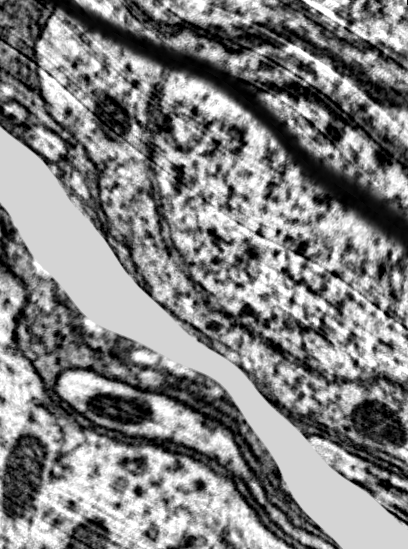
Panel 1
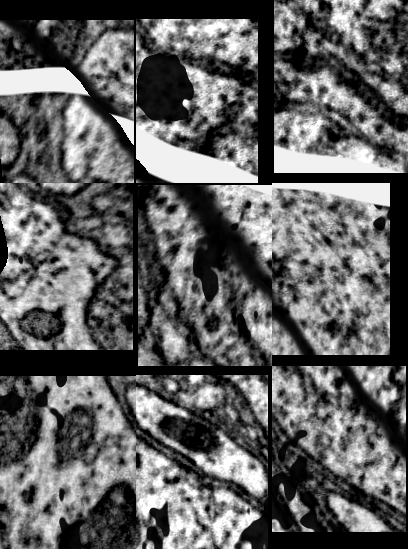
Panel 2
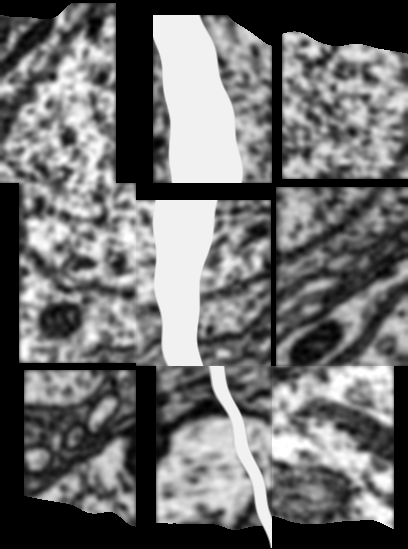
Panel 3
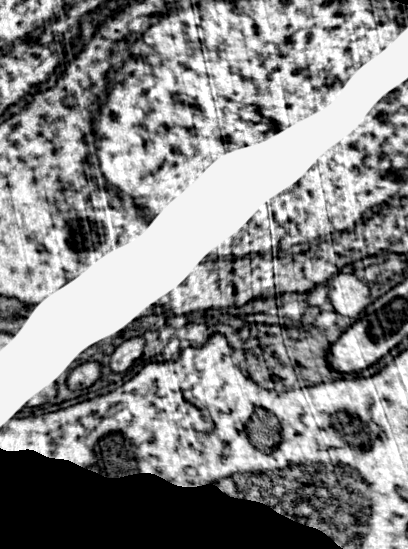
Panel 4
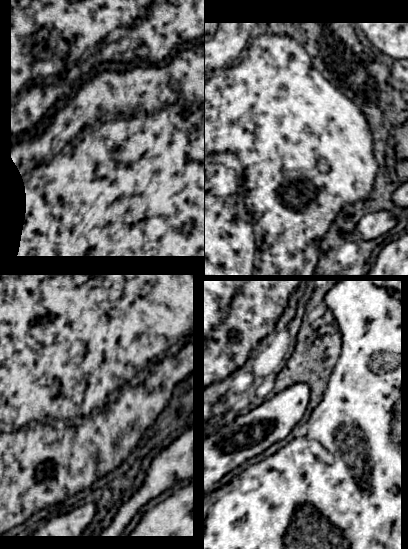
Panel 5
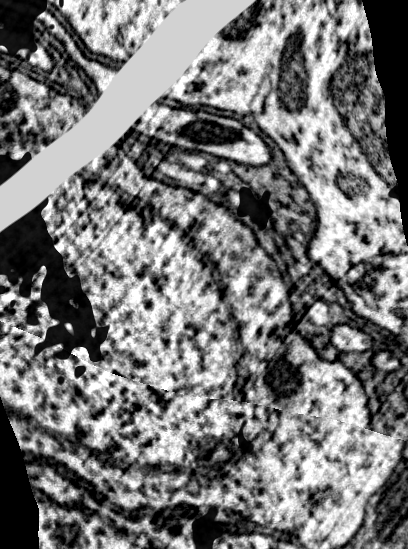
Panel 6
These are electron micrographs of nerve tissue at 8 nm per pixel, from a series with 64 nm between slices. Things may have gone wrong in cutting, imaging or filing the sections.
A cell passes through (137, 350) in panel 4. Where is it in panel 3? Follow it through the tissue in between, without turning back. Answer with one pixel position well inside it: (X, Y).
(106, 407)

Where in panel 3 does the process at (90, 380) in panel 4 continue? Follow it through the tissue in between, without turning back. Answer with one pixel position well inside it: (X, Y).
(73, 437)

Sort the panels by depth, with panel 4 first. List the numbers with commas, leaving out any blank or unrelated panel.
4, 2, 5, 6, 1, 3

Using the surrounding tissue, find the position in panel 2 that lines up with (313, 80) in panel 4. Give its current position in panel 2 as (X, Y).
(345, 319)

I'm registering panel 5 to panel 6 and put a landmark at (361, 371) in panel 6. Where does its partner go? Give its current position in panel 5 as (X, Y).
(383, 190)

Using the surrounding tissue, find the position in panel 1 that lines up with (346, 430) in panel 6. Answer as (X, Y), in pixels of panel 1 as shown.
(92, 63)

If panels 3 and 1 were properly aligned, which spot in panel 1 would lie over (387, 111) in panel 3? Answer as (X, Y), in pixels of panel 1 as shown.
(389, 364)

